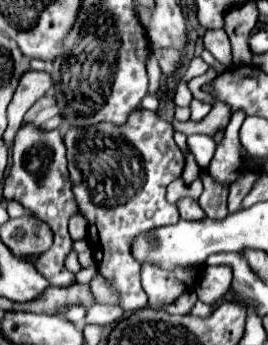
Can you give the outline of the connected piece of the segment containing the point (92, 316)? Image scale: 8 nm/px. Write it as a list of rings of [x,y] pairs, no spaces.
[[[92,304],[86,312],[86,324],[110,324],[118,322],[122,318],[122,310],[118,306],[104,306],[104,304]]]

